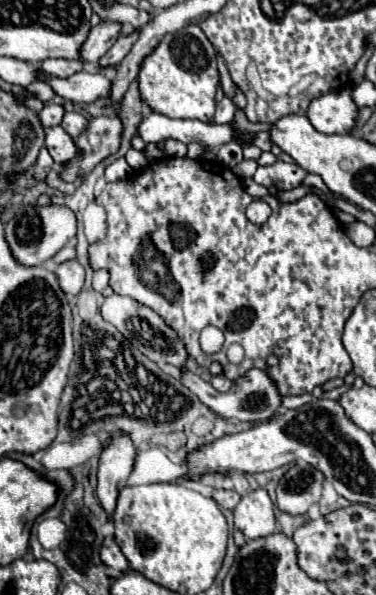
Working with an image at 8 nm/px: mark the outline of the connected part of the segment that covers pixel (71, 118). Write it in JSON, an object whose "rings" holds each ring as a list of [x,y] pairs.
{"rings":[[[66,113],[64,115],[64,121],[62,121],[62,127],[64,127],[64,131],[70,135],[70,137],[80,137],[82,135],[82,131],[86,129],[86,125],[88,125],[88,119],[84,117],[84,115],[80,115],[80,113]]]}

